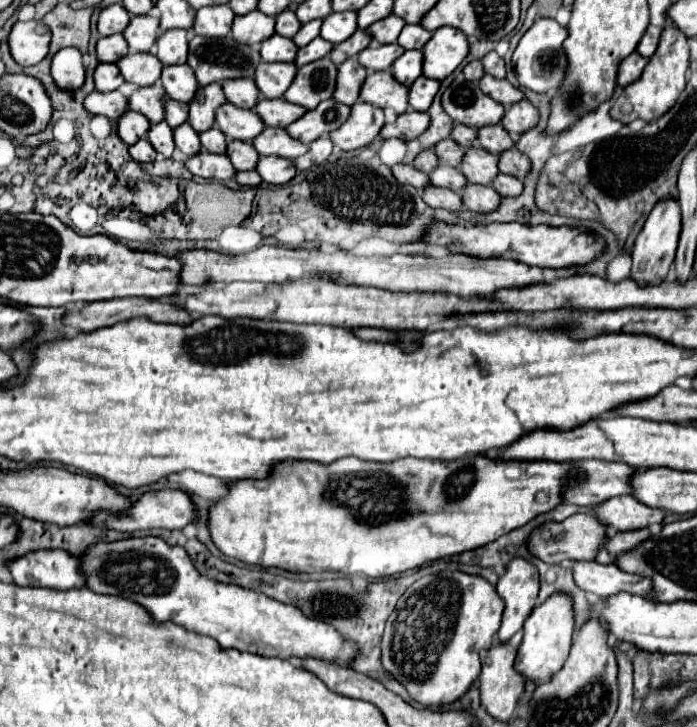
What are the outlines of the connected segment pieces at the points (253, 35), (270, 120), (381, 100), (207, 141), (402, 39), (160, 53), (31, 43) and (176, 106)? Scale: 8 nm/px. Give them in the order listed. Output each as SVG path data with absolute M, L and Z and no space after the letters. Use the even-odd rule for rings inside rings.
M252 10L248 14L236 16L232 22L232 38L242 44L260 44L274 34L274 18Z
M278 98L278 100L258 100L258 106L254 108L254 112L262 118L264 126L284 128L290 122L298 120L306 112L306 108L298 104L290 104L284 98Z
M374 72L364 80L360 100L402 114L408 110L408 88L398 84L390 72Z
M212 126L210 130L198 134L200 142L202 142L202 148L206 148L208 152L216 152L216 154L224 154L226 150L226 138L224 134L218 130L218 126Z
M406 24L398 36L398 44L404 48L404 50L414 50L414 48L422 48L428 40L430 40L432 32L424 30L422 26L418 24Z
M166 30L156 40L156 56L162 64L184 64L188 56L186 30Z
M38 20L16 22L8 36L10 54L20 66L38 64L48 54L48 44L50 44L50 30L46 24L42 30L42 24Z
M168 96L164 98L164 120L170 128L180 126L188 118L188 104L184 102L174 102Z

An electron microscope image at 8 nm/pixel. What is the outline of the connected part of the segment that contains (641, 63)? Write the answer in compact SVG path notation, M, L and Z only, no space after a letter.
M638 52L630 54L630 56L620 64L620 70L618 70L618 84L624 88L624 86L632 84L634 80L638 80L646 64L648 64L648 58L640 56Z

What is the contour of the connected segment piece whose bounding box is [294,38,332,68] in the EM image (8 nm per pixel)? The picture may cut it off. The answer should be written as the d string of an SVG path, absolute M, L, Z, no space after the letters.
M314 38L308 46L304 46L304 48L298 50L294 64L300 68L300 66L304 66L304 64L310 64L310 62L314 62L314 60L320 60L320 58L326 56L330 50L332 50L332 44L330 44L330 42L326 42L324 38Z

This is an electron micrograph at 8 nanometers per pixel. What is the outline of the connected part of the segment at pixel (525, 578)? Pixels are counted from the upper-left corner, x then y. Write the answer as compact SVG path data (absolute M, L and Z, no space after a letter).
M514 558L506 574L498 580L496 590L504 600L502 626L498 630L498 644L506 644L518 630L522 630L538 596L538 570L522 558Z

